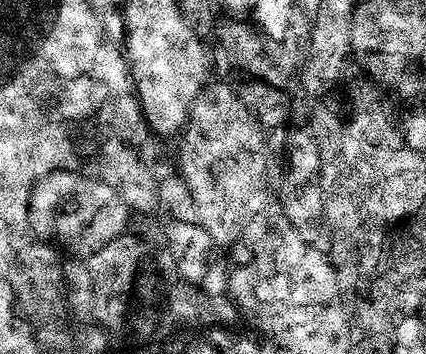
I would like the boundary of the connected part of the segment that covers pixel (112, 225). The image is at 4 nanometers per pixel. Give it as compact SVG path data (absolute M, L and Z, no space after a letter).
M82 171L51 172L41 178L31 191L27 207L27 222L40 241L50 242L71 254L90 254L101 246L124 235L129 224L129 209L103 182L94 175L82 176Z

